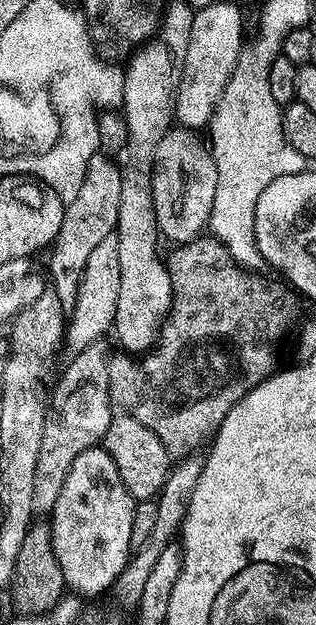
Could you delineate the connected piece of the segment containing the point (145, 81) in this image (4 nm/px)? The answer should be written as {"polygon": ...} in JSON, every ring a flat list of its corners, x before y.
{"polygon":[[161,43,141,46,128,61,128,67,124,69,122,112,132,136,124,151,124,163,119,164,122,197,118,201,114,234,118,241,120,288,114,313,114,336,126,350,147,353,156,343,161,324,172,309,172,279,165,260,162,255,160,259,160,251,156,248,162,243,162,236,154,213,152,165,156,162,160,136,174,123,178,76,170,71,168,51]]}

